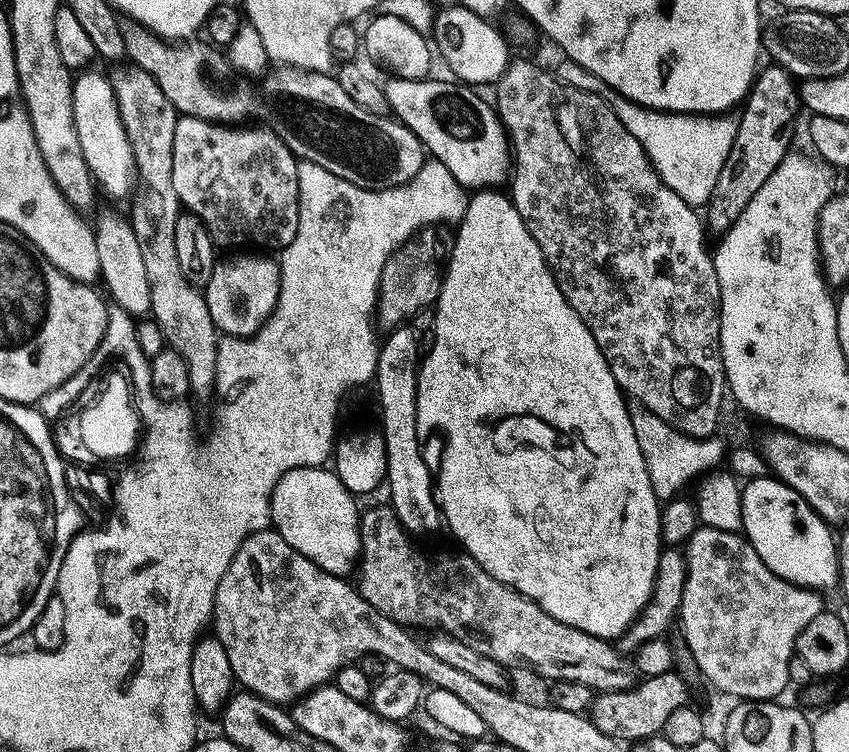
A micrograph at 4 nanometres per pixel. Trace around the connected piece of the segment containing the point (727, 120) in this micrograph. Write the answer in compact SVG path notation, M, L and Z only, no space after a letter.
M569 60L562 62L558 70L556 69L557 79L566 85L574 86L575 89L603 97L618 114L619 121L626 130L642 143L642 148L646 150L647 156L664 184L670 186L693 208L705 207L712 200L722 170L725 169L734 142L737 141L739 128L737 119L730 116L705 117L651 111L649 108L639 107L628 99L622 98L610 90L600 78L593 76L577 63Z

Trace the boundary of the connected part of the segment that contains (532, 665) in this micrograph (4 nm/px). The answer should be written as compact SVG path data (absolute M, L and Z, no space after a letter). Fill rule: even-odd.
M490 574L480 578L476 602L492 602L492 659L504 669L529 668L544 680L581 684L584 688L593 688L596 694L630 691L637 686L635 666L615 643L599 640L558 622L558 618L550 618L533 600L490 578Z

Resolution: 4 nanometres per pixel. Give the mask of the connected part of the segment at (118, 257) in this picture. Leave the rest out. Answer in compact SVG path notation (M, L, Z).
M104 212L100 221L95 221L94 231L98 242L100 280L112 294L115 307L135 318L151 317L150 278L146 275L146 261L142 258L142 242L138 238L133 221L123 220L116 212Z

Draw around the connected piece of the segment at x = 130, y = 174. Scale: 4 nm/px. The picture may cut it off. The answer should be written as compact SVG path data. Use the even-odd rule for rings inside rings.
M84 70L75 77L74 118L78 130L78 142L82 142L82 154L99 185L116 200L124 200L134 188L136 159L132 156L130 142L124 138L116 144L115 136L121 127L120 111L116 105L116 93L111 79L100 72Z

